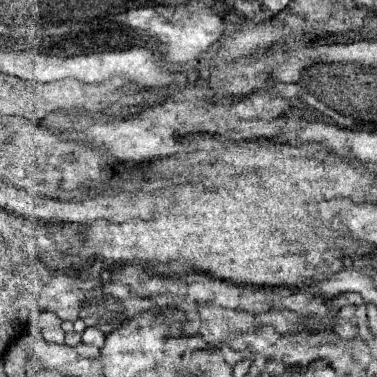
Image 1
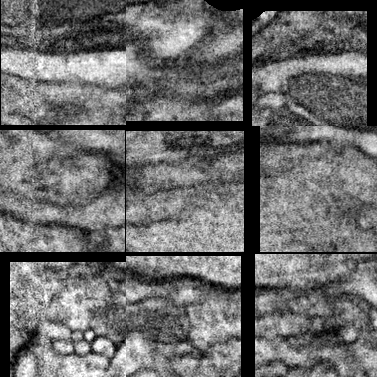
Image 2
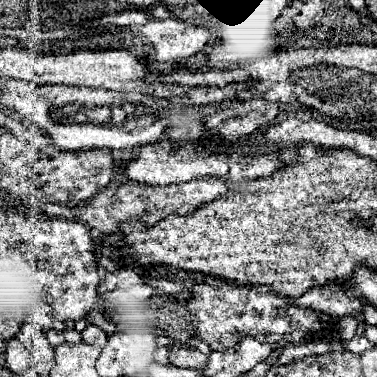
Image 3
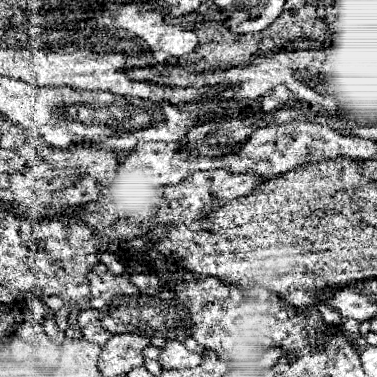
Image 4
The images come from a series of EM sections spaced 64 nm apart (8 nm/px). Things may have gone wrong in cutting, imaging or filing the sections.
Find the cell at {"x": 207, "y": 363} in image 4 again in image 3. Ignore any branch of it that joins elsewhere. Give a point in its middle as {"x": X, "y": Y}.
{"x": 223, "y": 366}

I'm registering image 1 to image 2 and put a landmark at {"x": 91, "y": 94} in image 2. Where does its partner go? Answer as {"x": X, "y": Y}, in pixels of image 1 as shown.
{"x": 91, "y": 95}

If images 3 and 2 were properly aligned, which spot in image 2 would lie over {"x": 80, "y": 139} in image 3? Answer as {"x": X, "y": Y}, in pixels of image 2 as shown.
{"x": 78, "y": 143}

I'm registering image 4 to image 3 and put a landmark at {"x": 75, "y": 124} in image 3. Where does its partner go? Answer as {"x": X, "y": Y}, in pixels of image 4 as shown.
{"x": 75, "y": 124}

